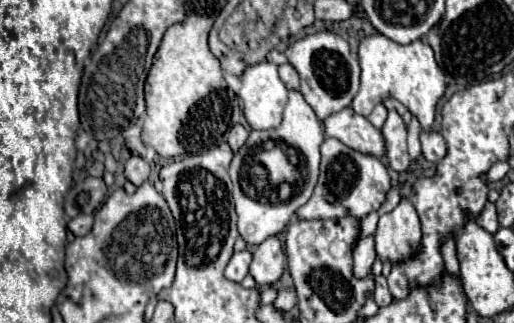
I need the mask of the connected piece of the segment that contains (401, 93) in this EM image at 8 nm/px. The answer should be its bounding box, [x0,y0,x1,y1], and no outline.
[352,35,447,131]

